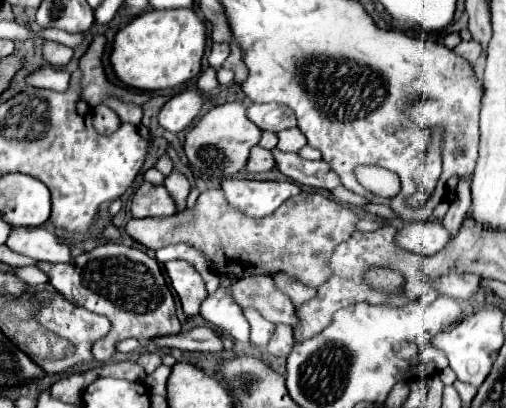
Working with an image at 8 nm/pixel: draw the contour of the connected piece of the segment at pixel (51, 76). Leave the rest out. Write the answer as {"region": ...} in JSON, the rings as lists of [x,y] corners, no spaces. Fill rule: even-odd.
{"region":[[[45,66],[45,68],[37,70],[35,74],[31,74],[27,82],[29,82],[29,86],[65,92],[67,89],[67,71],[53,68],[53,66]]]}

